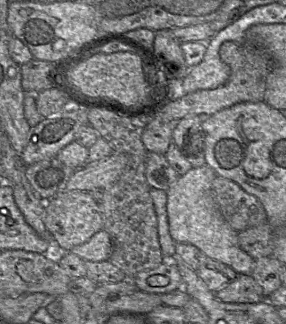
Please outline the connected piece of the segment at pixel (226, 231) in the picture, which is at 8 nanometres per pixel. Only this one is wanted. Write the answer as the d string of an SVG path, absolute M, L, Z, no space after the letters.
M205 164L191 168L179 176L167 192L167 214L169 231L176 243L196 246L208 258L230 266L237 274L250 274L255 259L242 250L238 243L238 233L223 218L212 193L212 182L217 173Z

